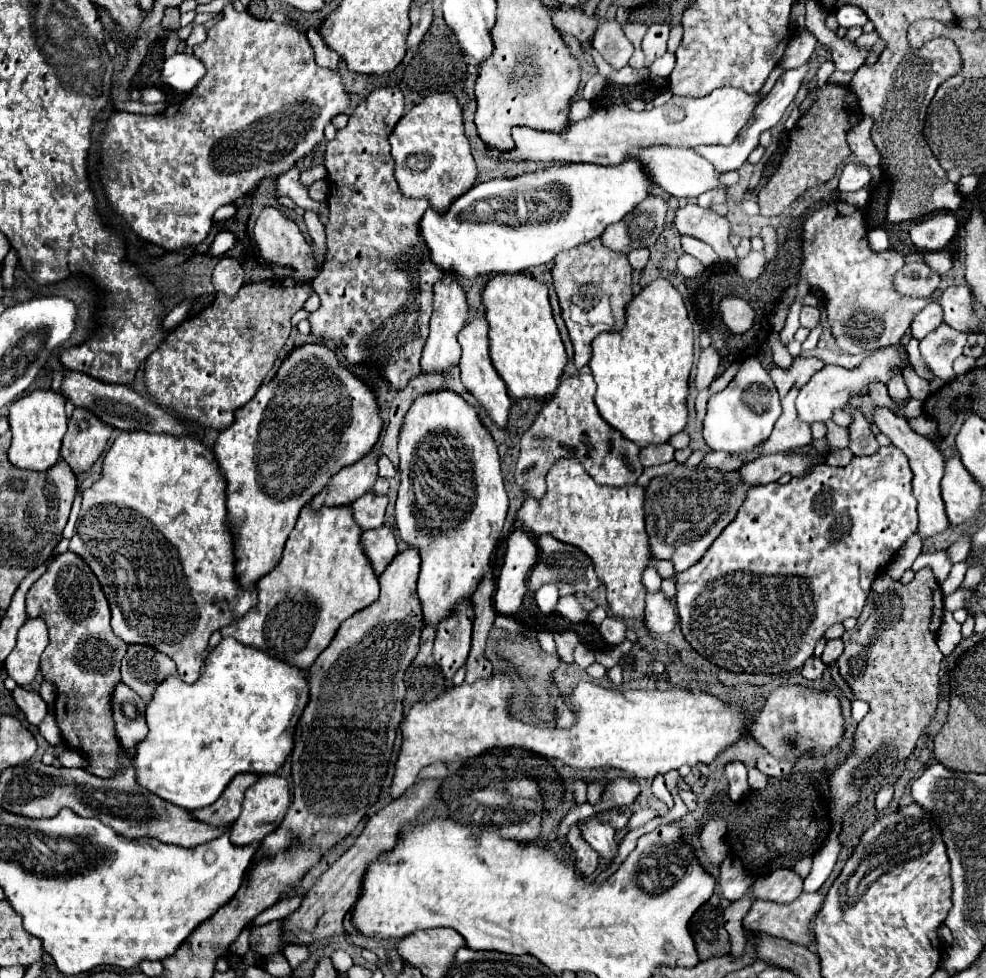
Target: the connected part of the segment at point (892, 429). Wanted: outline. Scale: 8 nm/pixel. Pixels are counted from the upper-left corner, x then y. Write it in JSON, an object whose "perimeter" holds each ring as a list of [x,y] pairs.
{"perimeter":[[[877,406],[873,410],[873,424],[891,440],[893,446],[897,446],[907,458],[909,458],[909,466],[913,470],[913,496],[917,500],[917,512],[919,512],[919,536],[921,540],[927,540],[935,534],[941,534],[943,530],[947,530],[949,518],[945,514],[945,504],[941,498],[941,478],[943,478],[943,470],[945,470],[945,460],[939,452],[939,448],[925,436],[917,434],[905,418],[895,416],[889,408],[881,408]]]}

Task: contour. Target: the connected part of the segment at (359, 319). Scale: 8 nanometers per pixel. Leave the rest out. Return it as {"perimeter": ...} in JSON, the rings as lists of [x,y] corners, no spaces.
{"perimeter":[[[387,86],[387,88],[377,88],[373,90],[357,108],[355,112],[351,114],[349,118],[349,124],[341,130],[337,130],[335,138],[331,142],[327,142],[327,152],[325,152],[325,166],[327,166],[327,178],[329,178],[329,198],[327,198],[327,204],[329,204],[329,224],[325,228],[325,234],[327,234],[327,256],[325,256],[325,262],[319,270],[319,276],[313,280],[313,288],[315,292],[319,294],[321,298],[321,306],[319,310],[311,312],[309,314],[309,324],[311,324],[311,332],[315,338],[319,340],[333,340],[337,342],[337,348],[343,352],[345,360],[353,366],[365,366],[373,376],[377,378],[383,378],[389,382],[389,388],[391,390],[403,390],[411,378],[415,378],[421,368],[419,368],[419,360],[421,360],[421,352],[423,352],[423,346],[425,346],[425,340],[427,340],[427,334],[429,334],[429,318],[431,318],[431,304],[433,304],[433,286],[435,282],[439,282],[445,274],[441,274],[441,270],[431,262],[429,258],[429,250],[427,246],[421,242],[419,238],[419,220],[423,216],[423,212],[429,208],[427,200],[409,200],[405,198],[399,188],[397,188],[397,182],[393,178],[393,158],[389,154],[391,146],[387,142],[387,136],[389,132],[395,128],[395,124],[399,122],[399,118],[403,116],[403,94],[399,88],[395,86]]]}

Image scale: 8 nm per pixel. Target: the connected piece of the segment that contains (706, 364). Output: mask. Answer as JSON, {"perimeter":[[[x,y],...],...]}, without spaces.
{"perimeter":[[[709,346],[707,350],[701,352],[699,364],[697,364],[697,376],[695,376],[695,388],[697,392],[707,390],[711,386],[711,382],[717,376],[717,368],[719,368],[719,354],[713,346]]]}

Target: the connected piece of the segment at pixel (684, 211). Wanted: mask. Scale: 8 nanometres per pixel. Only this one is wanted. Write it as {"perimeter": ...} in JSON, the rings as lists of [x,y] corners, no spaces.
{"perimeter":[[[685,204],[675,212],[675,226],[679,234],[687,234],[707,242],[719,254],[721,263],[735,264],[737,255],[729,242],[729,220],[715,214],[711,208]]]}

